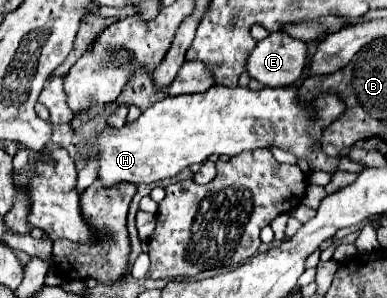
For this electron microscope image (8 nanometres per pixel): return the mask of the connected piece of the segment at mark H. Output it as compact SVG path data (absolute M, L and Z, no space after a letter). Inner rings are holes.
M211 86L207 92L201 94L183 94L183 96L165 96L163 100L155 102L147 110L141 112L141 116L133 122L127 122L123 128L105 128L97 136L89 138L79 146L79 152L85 160L99 160L97 168L97 180L103 184L103 188L113 188L121 182L131 184L153 184L159 180L167 180L177 176L181 170L201 164L207 160L209 154L227 154L235 156L243 150L253 148L269 148L279 146L295 156L307 158L313 144L319 144L321 130L329 120L335 120L345 106L337 96L317 96L317 100L305 108L303 104L297 104L297 88L263 88L259 92L253 92L249 88L225 88L225 86ZM315 112L315 120L309 118L309 114Z

